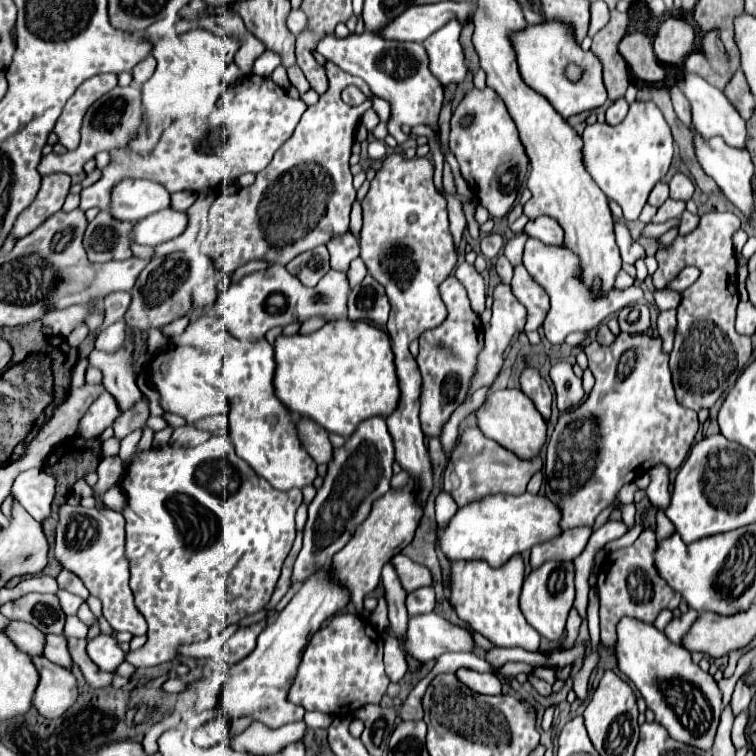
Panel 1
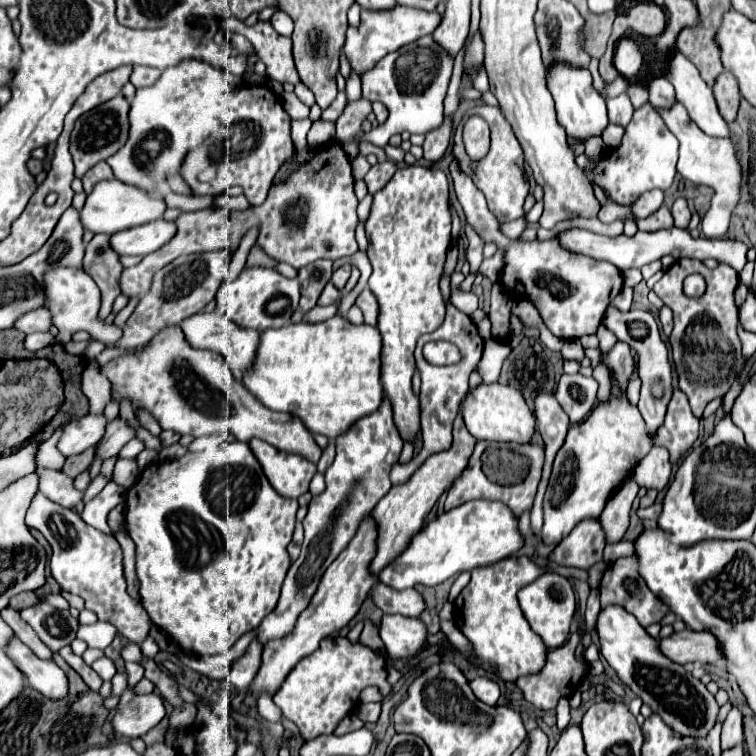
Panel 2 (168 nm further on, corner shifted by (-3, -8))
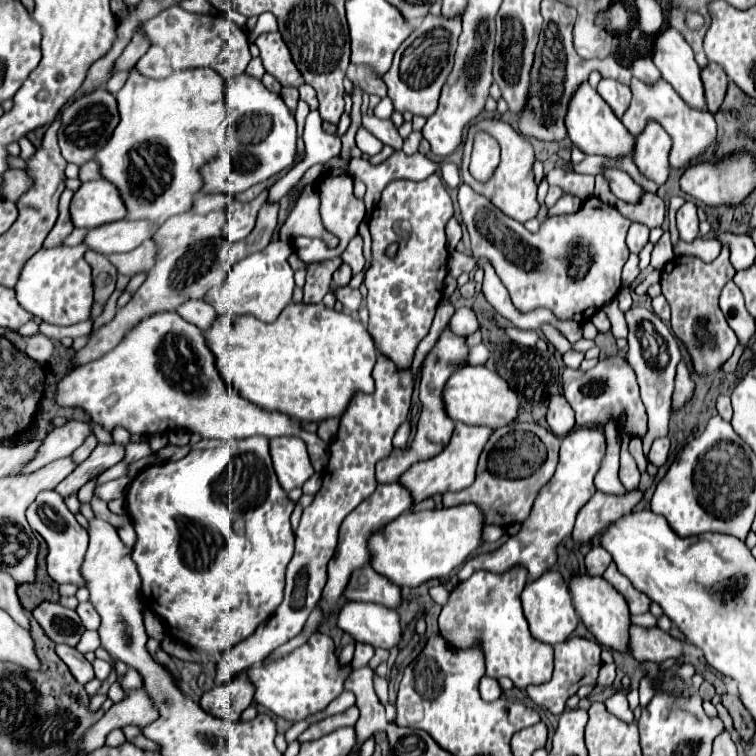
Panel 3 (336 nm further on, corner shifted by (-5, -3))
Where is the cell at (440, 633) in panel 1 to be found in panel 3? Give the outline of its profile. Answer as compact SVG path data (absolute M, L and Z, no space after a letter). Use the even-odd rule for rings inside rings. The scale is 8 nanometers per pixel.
M349 602L343 606L337 618L337 626L349 632L355 640L369 642L375 648L395 648L403 638L397 610L365 602Z

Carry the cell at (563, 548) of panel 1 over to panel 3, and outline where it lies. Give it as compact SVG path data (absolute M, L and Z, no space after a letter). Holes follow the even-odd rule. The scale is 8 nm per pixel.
M639 490L627 492L627 496L609 496L597 492L589 500L589 504L585 504L577 514L573 542L589 544L597 534L603 532L603 528L611 526L611 522L617 522L617 518L629 514L633 506L641 500L641 496L643 494Z

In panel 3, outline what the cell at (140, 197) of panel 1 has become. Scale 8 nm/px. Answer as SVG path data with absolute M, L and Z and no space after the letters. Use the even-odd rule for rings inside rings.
M105 178L85 182L71 202L71 220L75 228L93 230L97 226L127 218L125 202L117 186Z

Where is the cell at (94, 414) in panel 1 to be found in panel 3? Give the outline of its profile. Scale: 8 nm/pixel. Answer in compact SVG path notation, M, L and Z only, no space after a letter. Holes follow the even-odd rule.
M69 420L65 426L51 430L43 440L43 446L41 446L37 458L25 466L25 474L45 466L47 462L71 456L73 450L77 450L89 434L91 434L91 426L87 422L79 422L79 420Z

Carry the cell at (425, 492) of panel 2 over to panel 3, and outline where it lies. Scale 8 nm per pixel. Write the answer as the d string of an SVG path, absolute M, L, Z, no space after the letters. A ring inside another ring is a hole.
M463 422L455 424L455 432L451 436L451 442L445 446L445 450L441 454L437 454L431 460L423 460L413 464L401 478L399 484L405 486L413 498L413 506L411 510L423 502L425 498L431 498L435 494L445 494L445 492L457 492L467 488L469 484L473 484L475 480L475 468L477 468L477 460L479 454L485 446L485 442L489 440L489 430L481 428L481 426L465 426Z

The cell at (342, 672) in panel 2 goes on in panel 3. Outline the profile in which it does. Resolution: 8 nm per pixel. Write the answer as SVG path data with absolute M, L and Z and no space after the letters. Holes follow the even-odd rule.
M313 632L311 638L289 656L269 664L255 666L249 670L249 678L255 684L255 702L269 708L275 716L291 722L305 720L317 712L323 712L331 700L343 692L343 684L351 674L351 664L339 664L335 654L333 638L321 632Z

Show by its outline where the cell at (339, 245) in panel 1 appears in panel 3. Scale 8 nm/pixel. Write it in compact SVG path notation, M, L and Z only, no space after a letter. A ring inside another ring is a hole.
M341 264L341 266L337 268L337 272L333 274L333 282L335 282L337 286L347 286L349 280L351 280L351 268L349 268L347 264Z

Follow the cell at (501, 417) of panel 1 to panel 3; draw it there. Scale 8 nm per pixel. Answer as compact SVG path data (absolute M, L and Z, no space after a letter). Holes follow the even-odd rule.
M467 366L457 370L445 386L445 410L455 422L465 422L469 426L487 426L491 430L509 426L519 418L519 396L511 386L485 366Z

